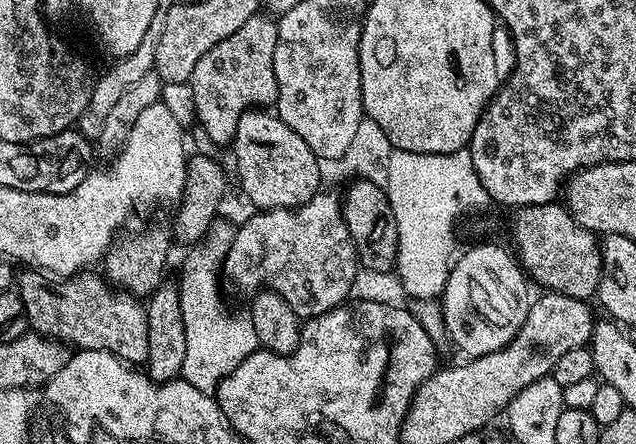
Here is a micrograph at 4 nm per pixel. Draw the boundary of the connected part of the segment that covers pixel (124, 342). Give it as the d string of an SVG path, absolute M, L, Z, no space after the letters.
M33 268L21 272L16 278L16 292L24 300L25 321L31 331L70 348L103 350L112 352L123 362L145 363L148 356L146 307L133 294L119 292L105 277L97 278L94 272L83 272L62 287L53 286L45 273Z

